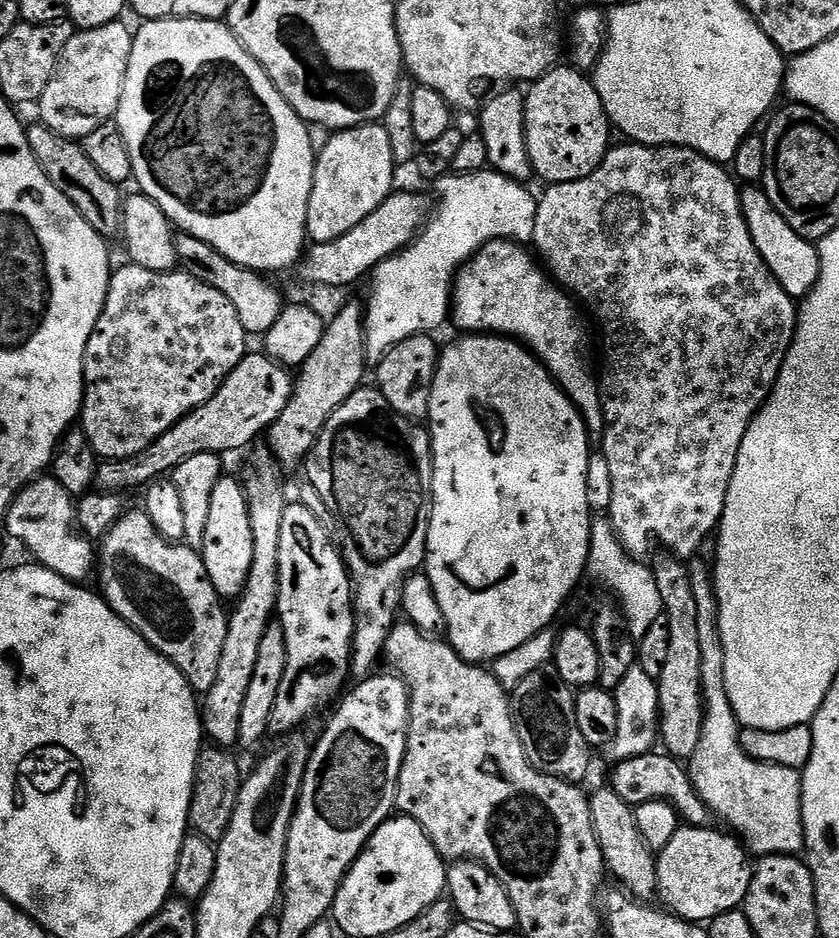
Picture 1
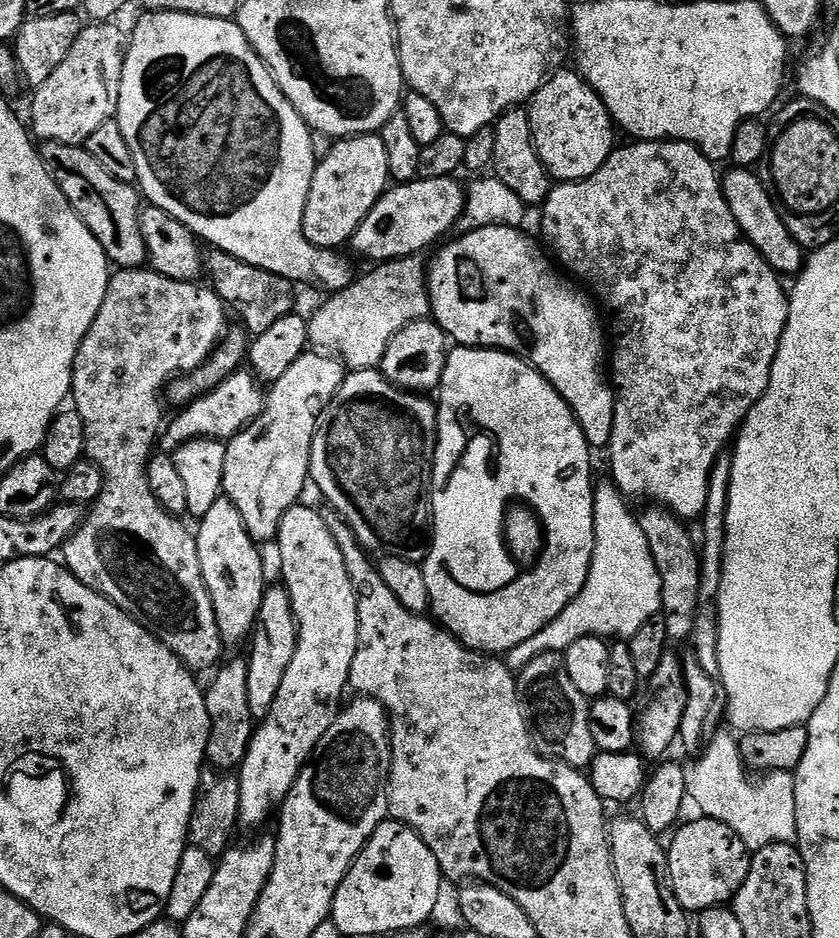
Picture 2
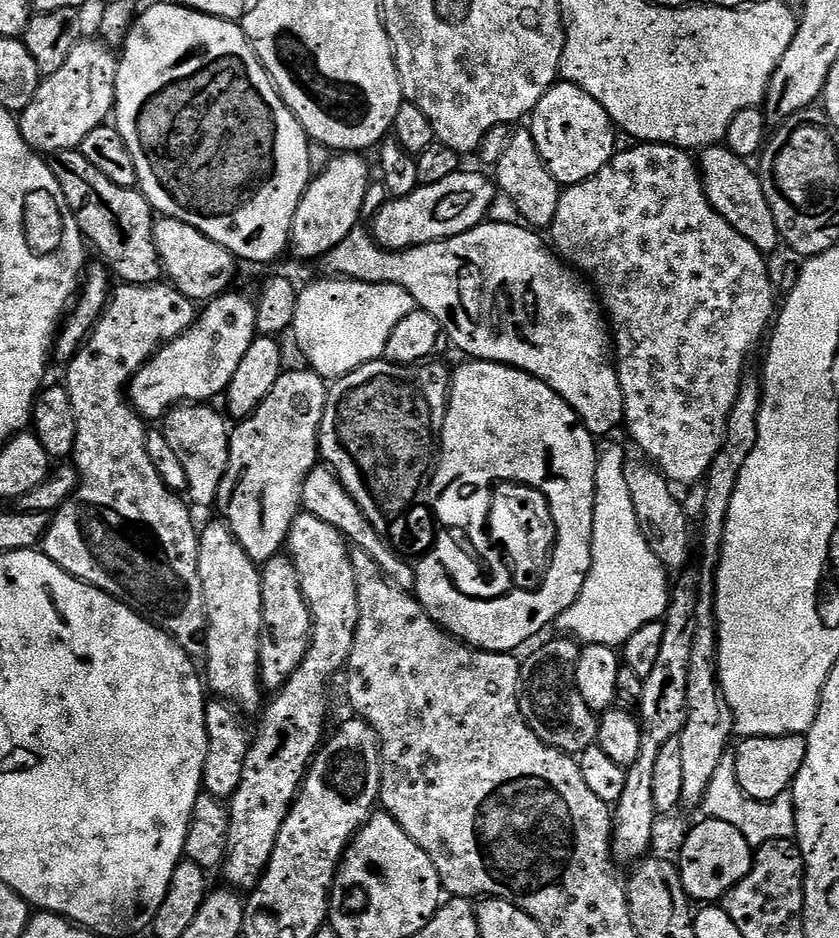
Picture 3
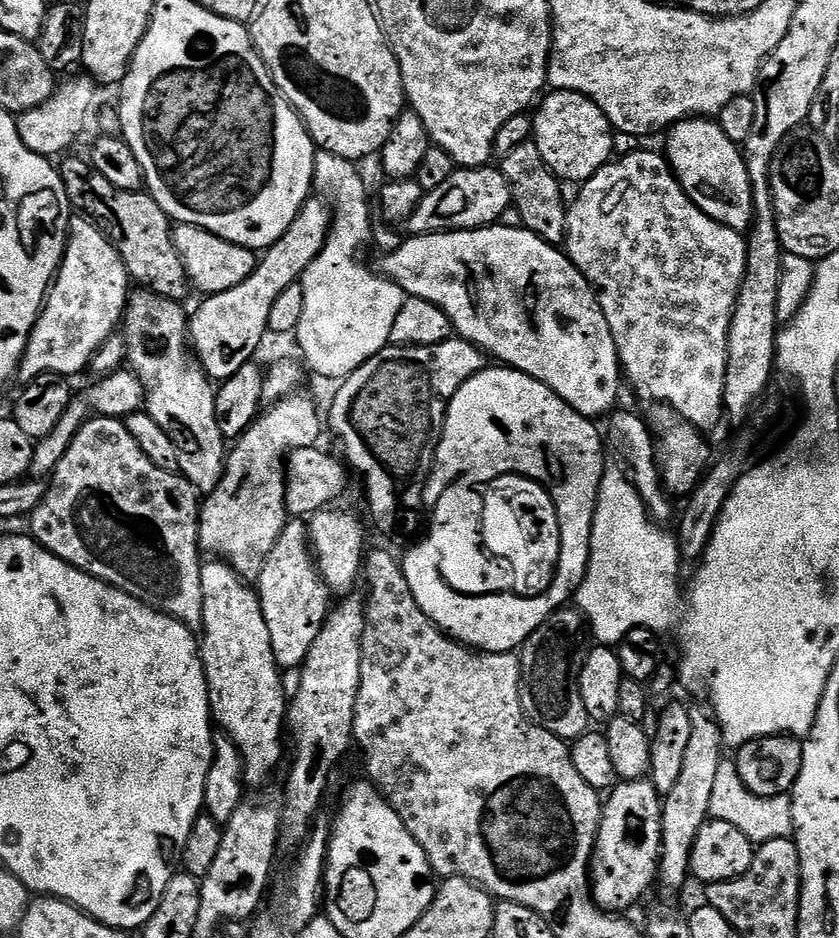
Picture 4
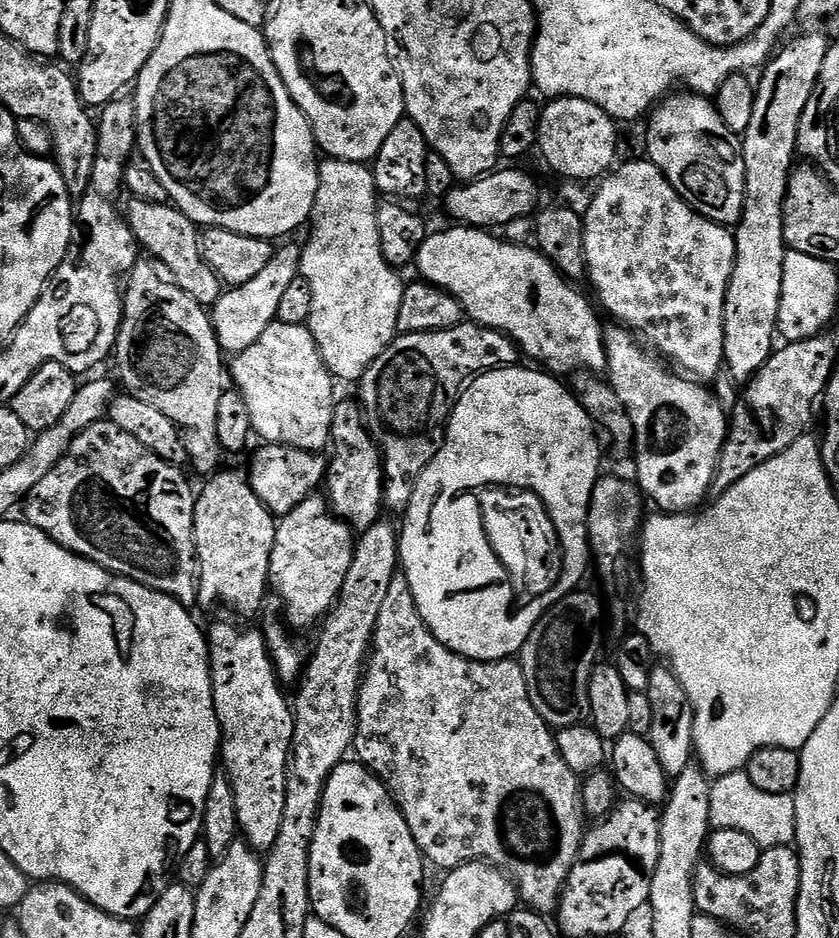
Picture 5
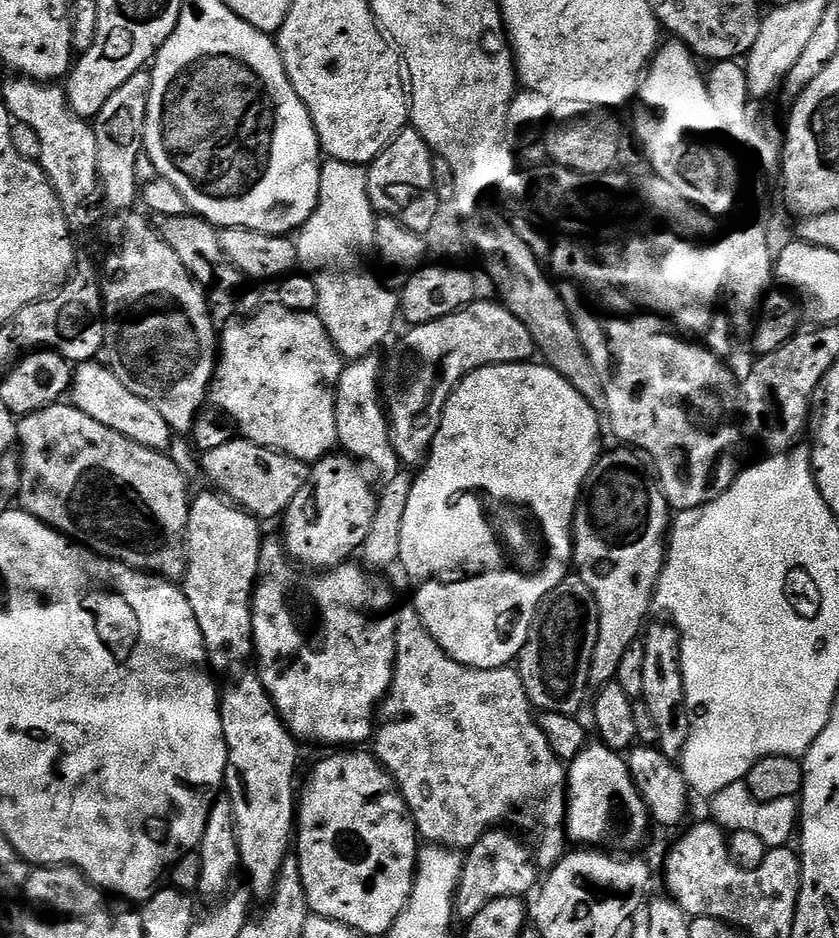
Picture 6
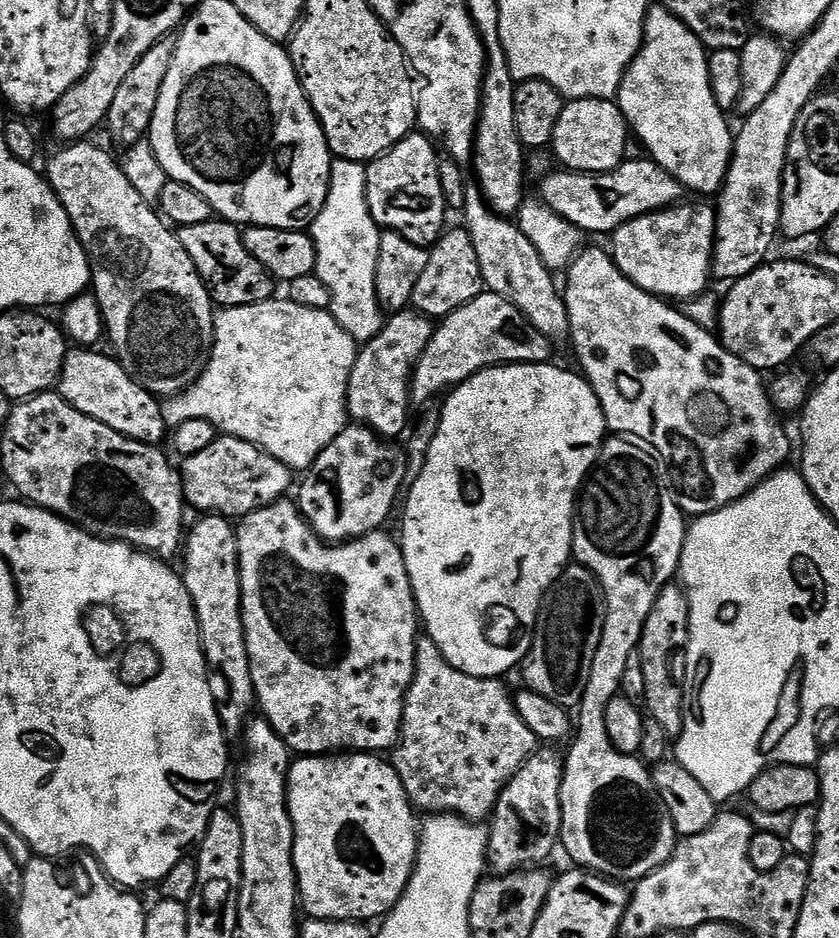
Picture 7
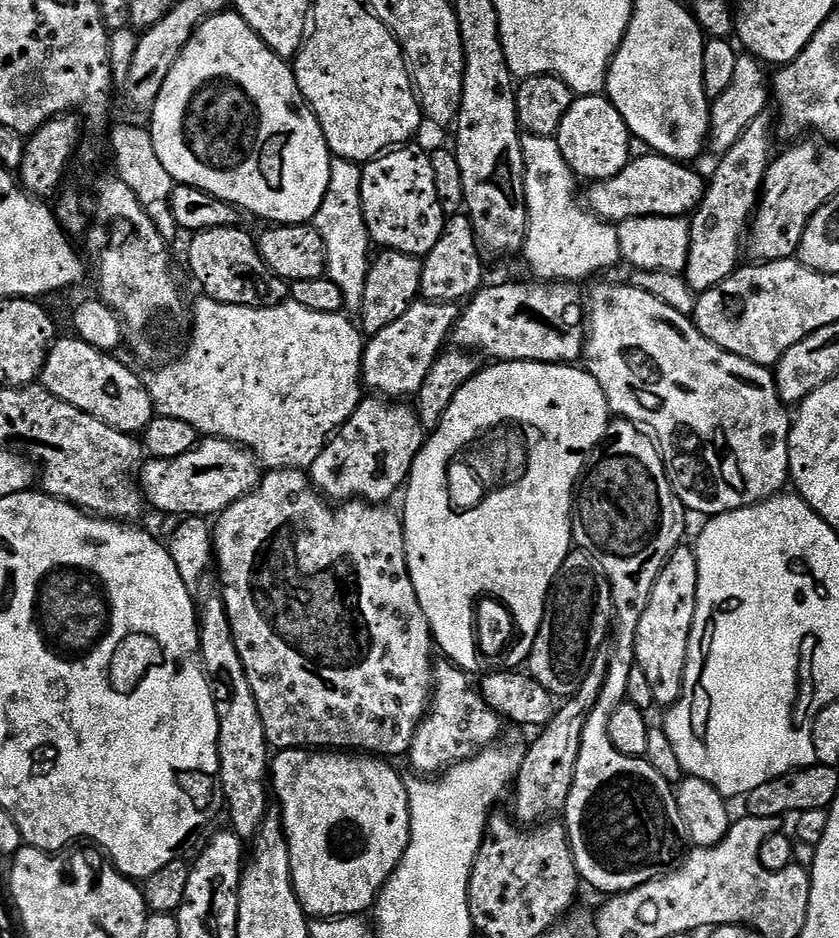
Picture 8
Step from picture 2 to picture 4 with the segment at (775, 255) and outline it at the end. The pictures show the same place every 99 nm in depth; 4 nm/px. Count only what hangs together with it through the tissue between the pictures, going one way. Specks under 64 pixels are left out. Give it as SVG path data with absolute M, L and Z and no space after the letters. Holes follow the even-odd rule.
M712 118L680 120L667 129L667 136L668 165L690 202L694 202L702 214L714 218L714 222L735 232L747 233L751 229L754 213L750 174L741 145L730 142L730 138L722 134L719 123Z

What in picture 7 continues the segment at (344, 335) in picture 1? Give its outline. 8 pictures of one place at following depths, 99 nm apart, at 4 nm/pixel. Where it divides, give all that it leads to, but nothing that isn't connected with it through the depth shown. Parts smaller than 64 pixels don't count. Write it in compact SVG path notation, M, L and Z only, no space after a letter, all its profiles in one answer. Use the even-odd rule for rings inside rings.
M204 514L199 519L193 528L191 525L186 536L182 575L198 618L200 645L204 651L204 661L208 663L210 694L214 694L218 718L225 733L235 738L243 733L257 707L256 687L250 678L250 658L242 622L236 529L231 519L219 514Z

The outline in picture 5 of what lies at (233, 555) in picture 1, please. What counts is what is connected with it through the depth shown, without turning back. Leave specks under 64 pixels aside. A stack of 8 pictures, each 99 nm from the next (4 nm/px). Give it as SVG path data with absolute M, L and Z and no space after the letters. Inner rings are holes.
M220 620L212 629L210 627L207 629L206 635L208 637L208 661L212 667L212 697L214 698L214 710L218 718L218 726L220 727L219 759L222 761L222 768L228 777L230 786L234 790L234 806L238 814L243 839L247 840L251 848L255 848L257 852L264 854L274 846L274 838L278 838L278 829L282 827L282 810L286 806L286 766L294 738L294 712L290 707L289 697L288 700L284 697L283 690L285 691L285 689L277 677L276 666L272 663L272 657L268 654L268 646L264 643L264 634L259 627L257 629L239 628L236 624L227 624L226 621Z

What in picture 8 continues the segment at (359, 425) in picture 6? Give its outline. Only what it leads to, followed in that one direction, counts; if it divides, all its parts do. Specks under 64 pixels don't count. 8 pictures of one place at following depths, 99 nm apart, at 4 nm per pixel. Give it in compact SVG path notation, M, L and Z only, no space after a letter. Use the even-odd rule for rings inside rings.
M417 299L410 310L406 310L406 314L398 318L398 322L390 322L386 330L365 343L360 367L363 387L372 391L369 393L379 394L384 398L415 397L423 380L430 373L432 363L445 351L452 330L460 319L460 313L461 309L456 304L439 304L433 300Z

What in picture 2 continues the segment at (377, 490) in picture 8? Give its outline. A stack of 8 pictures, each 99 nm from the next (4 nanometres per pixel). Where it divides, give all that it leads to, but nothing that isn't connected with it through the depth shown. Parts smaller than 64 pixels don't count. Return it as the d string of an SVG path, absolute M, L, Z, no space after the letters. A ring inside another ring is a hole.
M265 587L262 606L258 610L256 619L256 631L250 637L251 644L252 653L247 653L246 656L248 662L246 699L250 701L250 714L253 721L259 722L266 718L266 714L270 714L270 706L274 706L274 698L278 698L282 678L286 678L286 670L290 667L294 650L298 646L298 625L287 588Z

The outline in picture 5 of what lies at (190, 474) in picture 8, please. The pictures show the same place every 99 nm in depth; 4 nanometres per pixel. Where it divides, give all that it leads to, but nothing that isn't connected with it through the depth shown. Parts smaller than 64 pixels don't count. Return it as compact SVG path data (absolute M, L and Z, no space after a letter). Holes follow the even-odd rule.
M265 443L252 456L252 465L246 468L249 484L252 485L254 494L279 518L290 514L294 506L298 506L307 496L313 495L316 488L325 483L326 460L323 455L291 448L285 444ZM324 459L324 460L323 460Z

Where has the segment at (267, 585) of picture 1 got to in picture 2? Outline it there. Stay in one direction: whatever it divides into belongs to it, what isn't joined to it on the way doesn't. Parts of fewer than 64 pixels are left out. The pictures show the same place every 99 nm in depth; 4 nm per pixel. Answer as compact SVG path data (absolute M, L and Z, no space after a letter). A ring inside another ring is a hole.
M225 659L215 669L214 675L216 677L213 678L212 685L207 685L204 694L206 710L210 714L210 734L208 735L206 760L211 767L222 772L232 772L239 769L248 753L254 731L250 701L246 699L247 659L227 660Z

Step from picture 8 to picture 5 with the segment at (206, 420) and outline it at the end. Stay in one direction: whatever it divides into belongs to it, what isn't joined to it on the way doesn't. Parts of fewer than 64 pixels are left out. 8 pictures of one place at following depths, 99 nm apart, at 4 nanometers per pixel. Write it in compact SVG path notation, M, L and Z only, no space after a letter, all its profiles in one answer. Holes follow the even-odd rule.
M268 324L254 346L246 346L246 350L231 357L230 380L236 383L235 391L246 398L252 431L261 436L261 441L317 454L329 447L334 377L324 364L307 324Z

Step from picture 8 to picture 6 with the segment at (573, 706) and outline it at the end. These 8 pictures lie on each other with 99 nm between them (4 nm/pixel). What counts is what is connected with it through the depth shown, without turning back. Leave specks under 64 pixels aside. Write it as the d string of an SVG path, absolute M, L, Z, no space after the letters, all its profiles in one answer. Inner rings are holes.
M488 830L481 835L477 844L472 845L464 863L464 873L460 879L460 891L456 894L456 916L467 922L474 918L491 900L503 896L527 897L527 892L537 887L538 864L534 852L516 836L508 832Z

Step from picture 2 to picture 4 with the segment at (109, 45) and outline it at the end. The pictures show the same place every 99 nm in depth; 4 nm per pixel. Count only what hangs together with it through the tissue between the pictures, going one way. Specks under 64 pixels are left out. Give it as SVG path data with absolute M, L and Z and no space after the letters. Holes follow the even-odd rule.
M87 74L76 76L73 80L66 81L65 84L63 81L45 104L16 116L16 129L22 142L39 156L63 157L71 149L68 147L79 138L80 131L83 130L84 123L88 120L88 115L95 110L96 91L98 91L96 81Z

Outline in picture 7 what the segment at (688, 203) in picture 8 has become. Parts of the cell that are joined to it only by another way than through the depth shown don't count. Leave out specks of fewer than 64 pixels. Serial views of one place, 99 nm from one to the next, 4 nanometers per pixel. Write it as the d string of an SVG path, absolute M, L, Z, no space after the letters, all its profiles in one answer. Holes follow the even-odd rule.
M651 158L625 159L614 170L595 174L581 174L559 170L540 184L539 199L544 207L566 218L581 233L612 232L615 228L631 225L640 216L671 209L682 195L676 179Z

